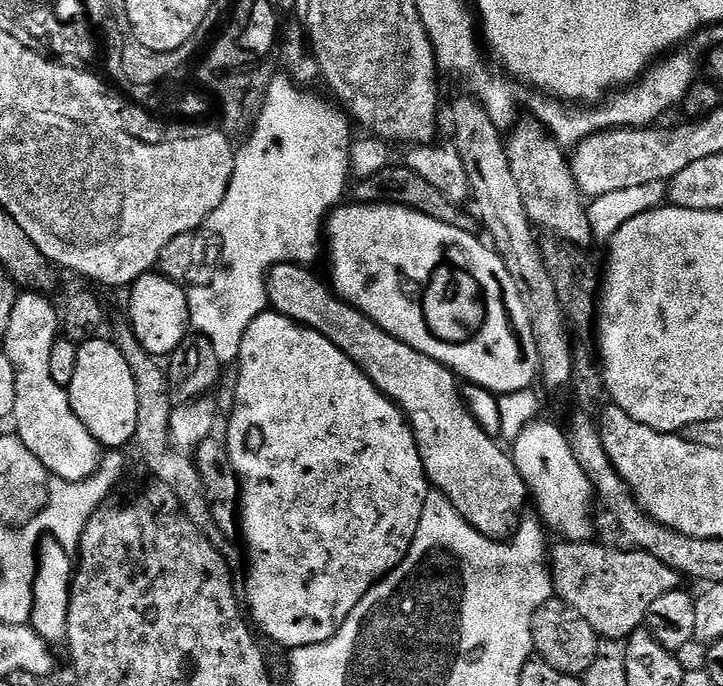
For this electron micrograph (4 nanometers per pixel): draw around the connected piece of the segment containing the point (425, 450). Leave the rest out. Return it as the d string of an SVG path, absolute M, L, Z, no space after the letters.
M278 264L268 270L266 287L271 311L295 320L297 324L314 330L340 350L370 378L371 382L388 399L404 412L412 427L415 445L422 458L423 470L433 489L440 491L451 505L462 514L468 524L484 536L492 539L509 539L518 529L525 502L528 502L527 486L518 472L512 456L493 441L493 435L482 430L463 399L455 373L444 364L435 362L428 355L414 350L404 340L396 339L370 322L357 308L350 306L336 295L327 283L324 284L307 267L298 264Z

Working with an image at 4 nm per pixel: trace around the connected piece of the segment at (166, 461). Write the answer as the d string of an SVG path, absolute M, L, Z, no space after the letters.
M121 322L116 328L116 336L114 335L114 343L118 346L118 350L122 350L122 354L126 358L126 362L130 362L130 374L134 374L134 386L138 390L138 426L136 427L136 435L134 437L134 448L137 448L142 455L145 456L144 464L153 472L155 479L159 483L170 486L170 490L178 498L180 508L186 514L186 518L190 518L190 522L194 522L194 526L198 526L198 530L212 543L216 549L224 555L228 561L229 568L239 569L240 556L242 560L242 552L233 541L226 538L226 534L222 534L222 530L218 530L217 524L212 517L212 503L208 500L206 494L206 486L202 482L200 472L197 470L195 463L187 455L177 454L172 446L172 436L168 433L170 426L170 418L172 417L173 403L168 393L168 377L165 369L162 367L161 361L157 357L150 355L145 348L138 342L138 338L132 332L132 325L127 322Z

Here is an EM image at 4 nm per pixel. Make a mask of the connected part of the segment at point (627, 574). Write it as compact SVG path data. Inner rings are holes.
M570 541L556 542L550 548L550 571L552 586L560 603L573 608L579 616L586 618L596 635L605 640L627 641L630 633L645 623L647 610L656 598L679 589L682 578L670 566L662 566L658 558L639 550L619 552L616 548L603 548L597 542Z

